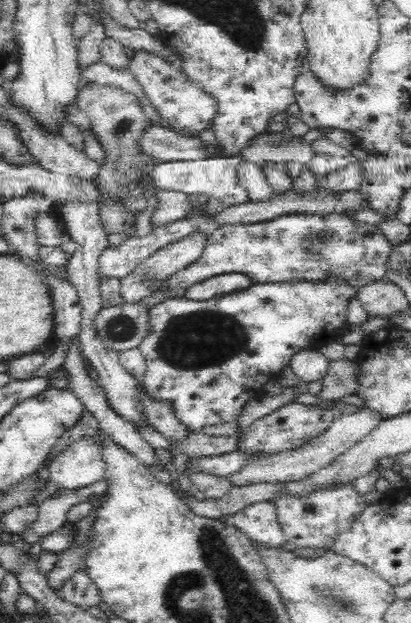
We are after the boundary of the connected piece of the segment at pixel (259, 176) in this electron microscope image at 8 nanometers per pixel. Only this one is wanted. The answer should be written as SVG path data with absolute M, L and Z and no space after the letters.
M241 162L237 169L237 179L247 192L247 202L249 203L265 202L275 195L265 172L252 163Z

